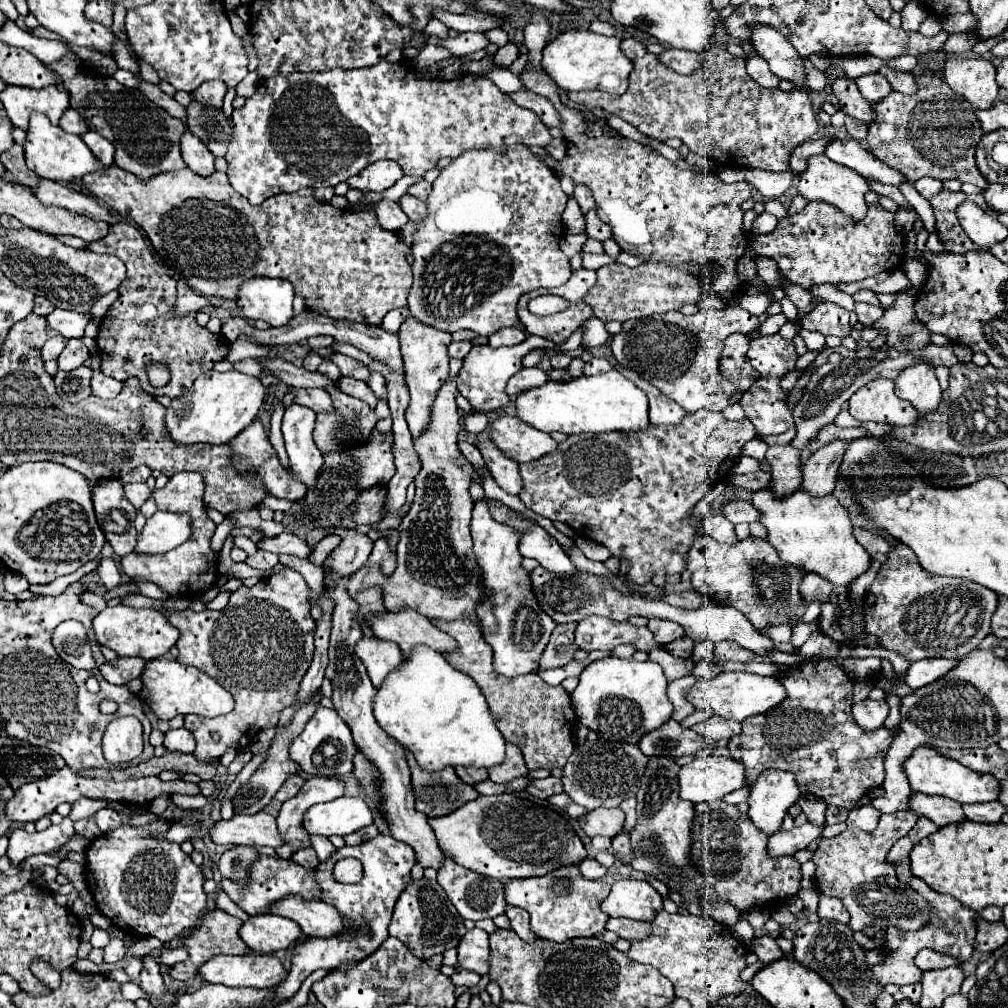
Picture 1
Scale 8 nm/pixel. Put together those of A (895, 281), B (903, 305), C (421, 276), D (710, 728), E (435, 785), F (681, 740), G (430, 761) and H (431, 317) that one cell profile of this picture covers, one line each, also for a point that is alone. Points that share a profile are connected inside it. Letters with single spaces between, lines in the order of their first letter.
A
B
C H
D
E
F
G

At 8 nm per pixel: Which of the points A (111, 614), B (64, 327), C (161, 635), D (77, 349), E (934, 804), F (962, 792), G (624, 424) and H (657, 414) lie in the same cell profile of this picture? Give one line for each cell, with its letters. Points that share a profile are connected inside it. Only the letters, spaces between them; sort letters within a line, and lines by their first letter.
A C
B
D
E
F
G
H

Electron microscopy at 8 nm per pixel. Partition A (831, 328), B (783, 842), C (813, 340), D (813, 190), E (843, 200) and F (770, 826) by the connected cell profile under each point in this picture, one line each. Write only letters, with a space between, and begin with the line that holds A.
A
B
C
D E
F

